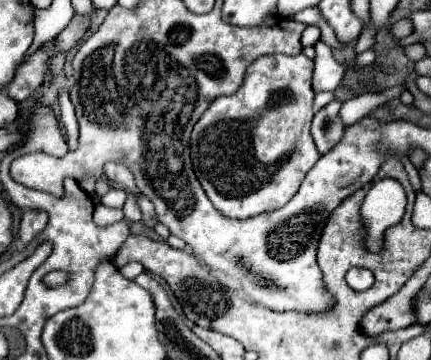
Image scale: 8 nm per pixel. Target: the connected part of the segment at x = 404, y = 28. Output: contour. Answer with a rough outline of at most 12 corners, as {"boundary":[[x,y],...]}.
{"boundary":[[411,19],[397,21],[391,27],[395,39],[407,37],[413,33]]}

